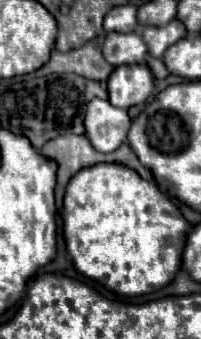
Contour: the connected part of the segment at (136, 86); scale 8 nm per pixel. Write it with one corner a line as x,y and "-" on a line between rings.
146,64
118,66
108,78
110,104
130,108
148,100
154,90
154,76

